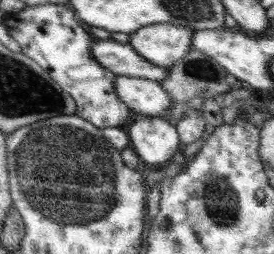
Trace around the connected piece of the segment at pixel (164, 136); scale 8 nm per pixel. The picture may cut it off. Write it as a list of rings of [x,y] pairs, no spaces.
[[[138,113],[131,124],[129,134],[131,148],[147,169],[151,164],[169,160],[179,146],[175,126],[171,126],[169,120],[163,120],[163,117],[147,117]]]

